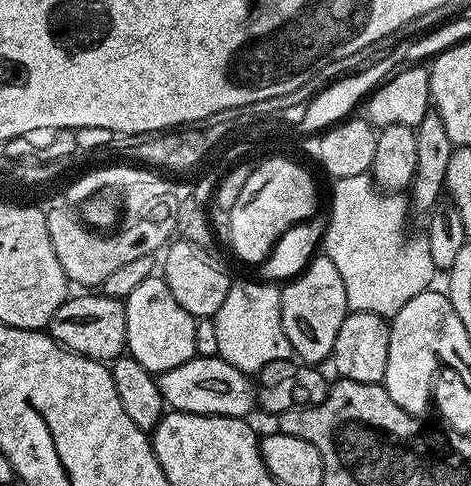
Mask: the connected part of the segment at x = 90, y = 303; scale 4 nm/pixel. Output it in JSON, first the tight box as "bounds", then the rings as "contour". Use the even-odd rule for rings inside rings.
{"bounds":[48,293,127,361],"contour":[[[78,293],[67,298],[60,309],[50,319],[48,333],[61,347],[67,347],[69,351],[75,351],[77,355],[83,355],[89,359],[99,361],[113,361],[127,350],[126,346],[126,305],[121,299],[113,299],[101,293]]]}

